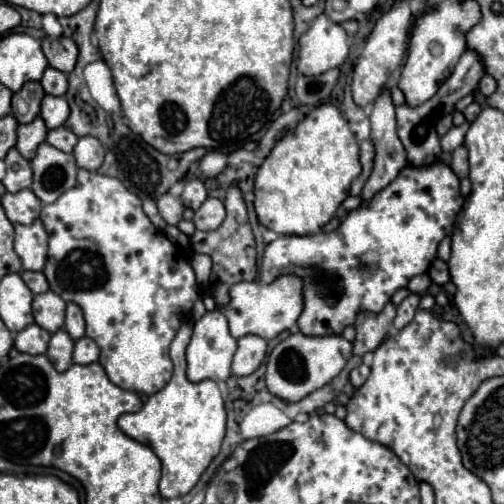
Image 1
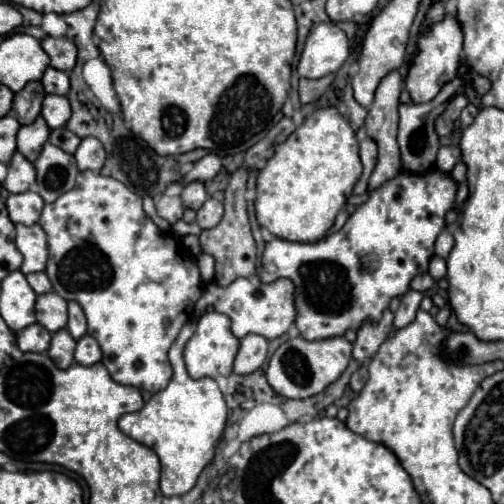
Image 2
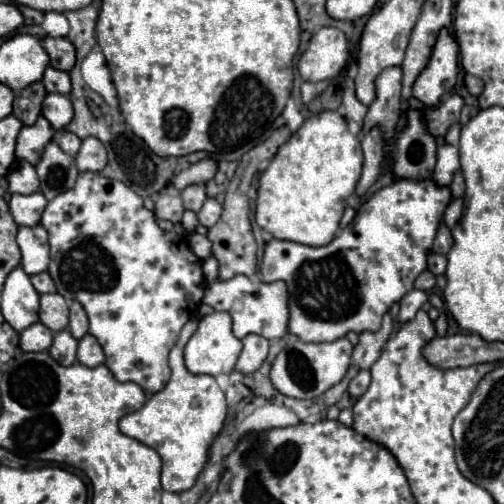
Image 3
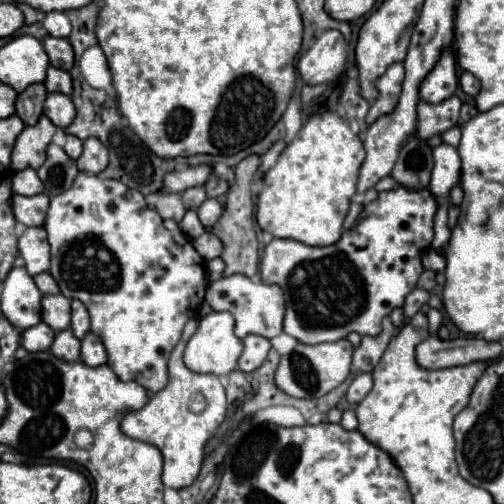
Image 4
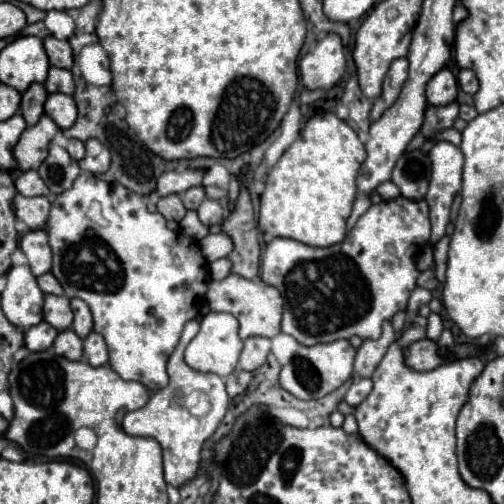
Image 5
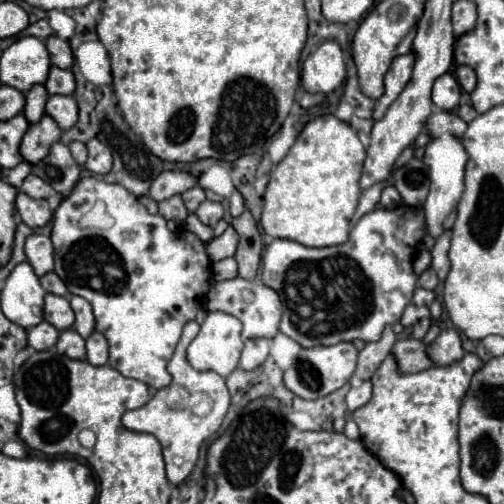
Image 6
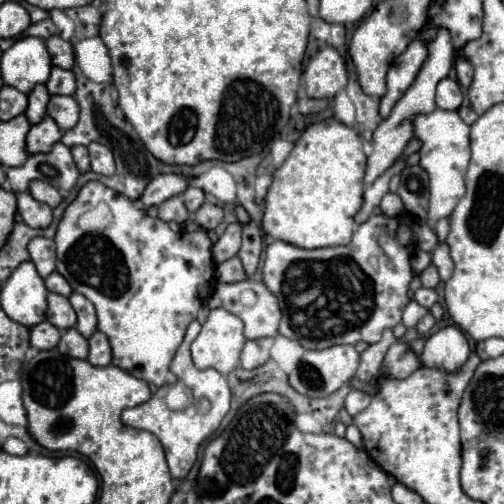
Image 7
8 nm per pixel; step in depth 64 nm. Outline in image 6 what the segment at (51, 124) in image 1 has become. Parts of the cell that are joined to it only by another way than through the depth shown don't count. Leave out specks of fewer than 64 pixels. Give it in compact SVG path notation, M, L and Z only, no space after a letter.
M50 96L46 104L46 114L52 116L62 130L68 130L78 120L78 104L72 96Z

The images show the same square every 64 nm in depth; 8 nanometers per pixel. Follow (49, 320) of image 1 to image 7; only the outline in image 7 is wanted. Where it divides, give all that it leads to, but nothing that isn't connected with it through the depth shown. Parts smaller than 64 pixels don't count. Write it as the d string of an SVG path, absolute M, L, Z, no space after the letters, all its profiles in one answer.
M54 292L48 294L46 320L60 330L68 330L76 324L76 312L74 312L74 308L68 302L66 296L60 296L60 294L54 294Z

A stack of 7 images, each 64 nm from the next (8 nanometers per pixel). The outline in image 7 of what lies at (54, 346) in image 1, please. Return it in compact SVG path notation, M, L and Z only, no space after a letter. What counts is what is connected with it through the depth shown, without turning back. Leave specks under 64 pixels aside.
M68 328L62 332L58 350L72 358L86 358L88 356L88 340L84 336L80 336L80 332L76 328Z

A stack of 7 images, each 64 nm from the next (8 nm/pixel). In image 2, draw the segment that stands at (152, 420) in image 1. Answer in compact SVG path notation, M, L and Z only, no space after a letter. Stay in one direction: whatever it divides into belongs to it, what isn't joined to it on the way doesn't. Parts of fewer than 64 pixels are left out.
M186 322L168 352L168 358L174 370L170 384L164 390L156 392L144 404L142 410L124 414L118 420L118 426L126 436L138 440L140 444L152 448L158 454L162 462L160 488L164 496L182 496L194 488L200 472L214 458L216 442L220 440L226 426L226 402L218 384L212 378L192 380L186 372L182 352L186 342L192 338L194 330L196 330L196 324Z

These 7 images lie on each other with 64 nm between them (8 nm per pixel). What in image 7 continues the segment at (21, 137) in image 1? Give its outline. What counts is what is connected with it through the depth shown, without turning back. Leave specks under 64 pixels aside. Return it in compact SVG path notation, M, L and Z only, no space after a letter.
M46 116L40 124L34 124L28 132L28 154L46 154L52 150L52 146L62 138L62 132L58 124Z

